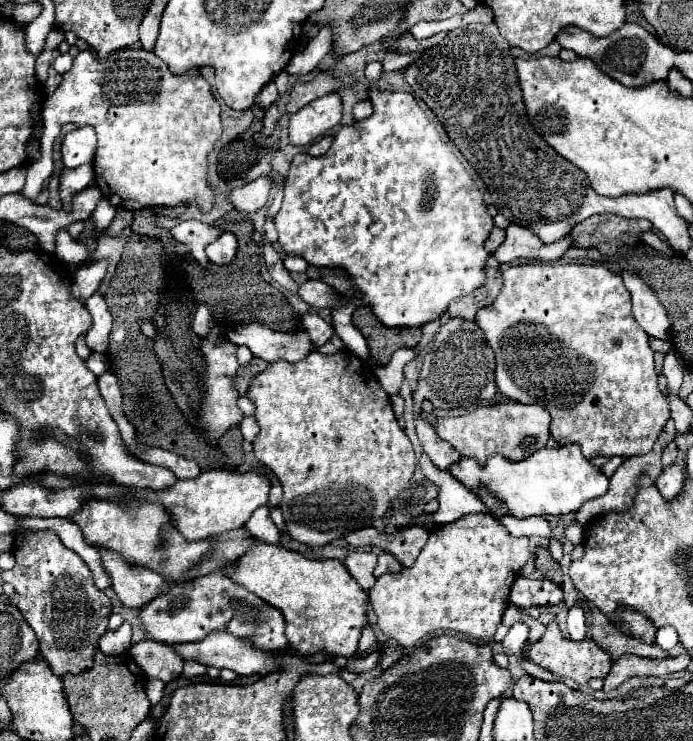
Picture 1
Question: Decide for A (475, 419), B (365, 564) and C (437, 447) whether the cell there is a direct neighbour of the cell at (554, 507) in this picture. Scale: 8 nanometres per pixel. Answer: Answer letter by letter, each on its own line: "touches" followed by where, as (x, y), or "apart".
A: touches (501, 454)
B: apart
C: touches (454, 462)

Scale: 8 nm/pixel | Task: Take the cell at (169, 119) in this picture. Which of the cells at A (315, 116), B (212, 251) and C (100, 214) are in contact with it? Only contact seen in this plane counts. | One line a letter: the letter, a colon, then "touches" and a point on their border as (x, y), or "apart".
A: apart
B: apart
C: touches (110, 202)

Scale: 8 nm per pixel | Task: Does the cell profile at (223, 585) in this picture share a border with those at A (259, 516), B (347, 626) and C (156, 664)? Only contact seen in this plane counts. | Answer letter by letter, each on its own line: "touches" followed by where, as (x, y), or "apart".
A: apart
B: touches (265, 602)
C: touches (158, 642)

